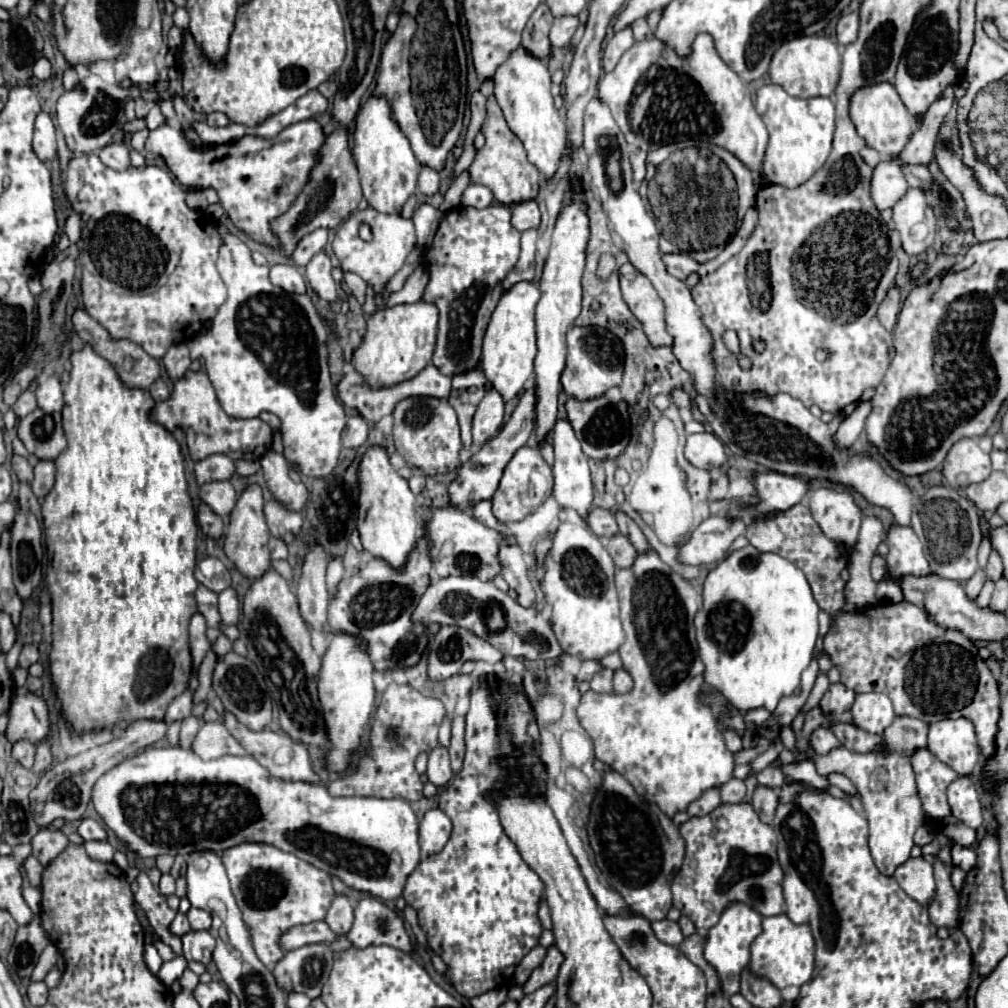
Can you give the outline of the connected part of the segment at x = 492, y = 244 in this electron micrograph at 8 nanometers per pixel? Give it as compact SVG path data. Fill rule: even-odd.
M489 205L485 209L475 207L457 207L445 213L433 245L429 245L423 253L425 269L429 273L429 283L423 293L423 301L431 301L439 309L439 333L435 343L435 353L431 363L447 377L455 377L459 373L467 373L471 369L481 367L481 343L495 311L501 295L503 295L503 279L515 267L519 259L519 237L521 233L511 225L511 213L505 205Z

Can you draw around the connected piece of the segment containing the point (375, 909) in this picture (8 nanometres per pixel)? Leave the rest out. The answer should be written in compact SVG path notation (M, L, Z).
M365 897L357 903L355 923L347 937L357 949L369 945L391 945L411 953L411 943L403 919L377 897Z

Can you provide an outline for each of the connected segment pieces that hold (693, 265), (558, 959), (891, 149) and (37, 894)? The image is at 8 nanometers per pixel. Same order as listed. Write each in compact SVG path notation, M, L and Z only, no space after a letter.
M671 253L671 255L663 255L663 263L667 267L667 273L685 281L691 273L695 273L699 269L699 263L695 259L691 259L687 253Z
M549 947L545 961L531 973L529 981L523 983L523 987L521 987L523 993L525 993L525 995L527 995L527 993L533 993L533 991L537 991L539 987L555 981L561 963L563 963L563 953L561 953L557 947Z
M877 83L859 89L851 97L851 121L859 137L863 137L871 149L879 151L885 157L899 155L905 149L913 127L913 115L909 115L907 107L903 105L899 93L891 83Z
M23 887L23 899L27 901L27 905L31 907L33 913L39 913L39 905L41 905L41 891L35 889L35 887Z

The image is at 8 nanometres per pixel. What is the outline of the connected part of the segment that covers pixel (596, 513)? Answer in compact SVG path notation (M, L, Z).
M591 509L591 513L587 515L587 525L597 537L611 537L617 533L615 517L605 509Z

